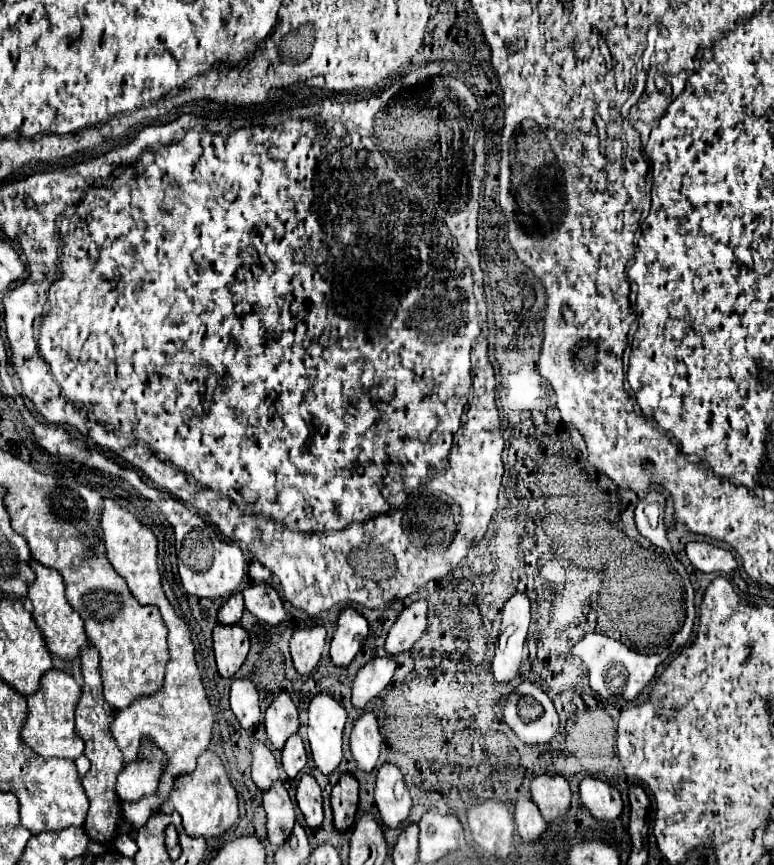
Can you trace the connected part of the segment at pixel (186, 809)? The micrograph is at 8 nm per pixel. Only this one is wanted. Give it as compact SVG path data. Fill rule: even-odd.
M214 751L202 753L198 767L192 773L182 773L174 781L174 789L158 809L158 813L180 813L182 825L190 837L218 837L238 821L238 797L236 789Z

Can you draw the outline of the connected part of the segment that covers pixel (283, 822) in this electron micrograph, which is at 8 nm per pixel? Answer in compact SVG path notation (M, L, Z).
M276 781L276 785L272 785L272 789L264 789L262 799L264 799L266 817L268 817L268 821L266 821L268 841L274 847L278 847L292 833L292 827L296 821L294 805L292 805L290 795L288 795L286 787L282 785L282 781Z

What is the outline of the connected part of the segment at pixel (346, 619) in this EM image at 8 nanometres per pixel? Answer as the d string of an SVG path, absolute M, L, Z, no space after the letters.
M344 609L338 615L336 631L330 641L330 657L334 665L346 667L354 655L360 651L364 639L368 635L368 623L356 609Z

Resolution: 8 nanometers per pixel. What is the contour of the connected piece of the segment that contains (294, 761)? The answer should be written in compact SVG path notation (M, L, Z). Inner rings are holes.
M294 733L282 749L282 767L284 767L286 775L290 779L294 779L294 777L298 777L298 773L304 765L306 765L306 749L304 749L302 737L298 733Z

